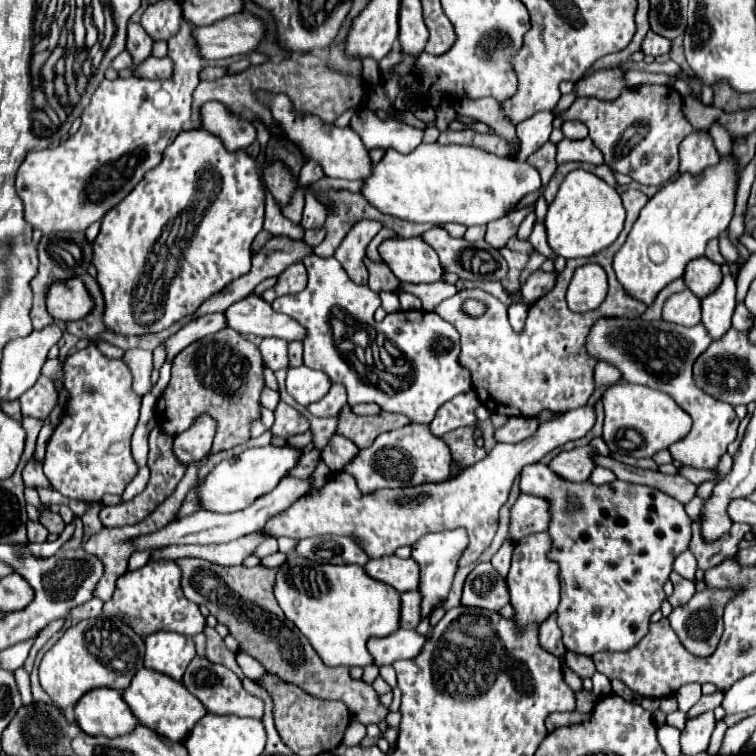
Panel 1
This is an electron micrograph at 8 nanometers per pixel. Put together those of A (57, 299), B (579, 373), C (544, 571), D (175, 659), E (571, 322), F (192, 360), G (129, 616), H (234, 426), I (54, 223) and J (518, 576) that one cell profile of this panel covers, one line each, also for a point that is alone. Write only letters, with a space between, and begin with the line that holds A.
A
B E
C J
D
F H
G
I

